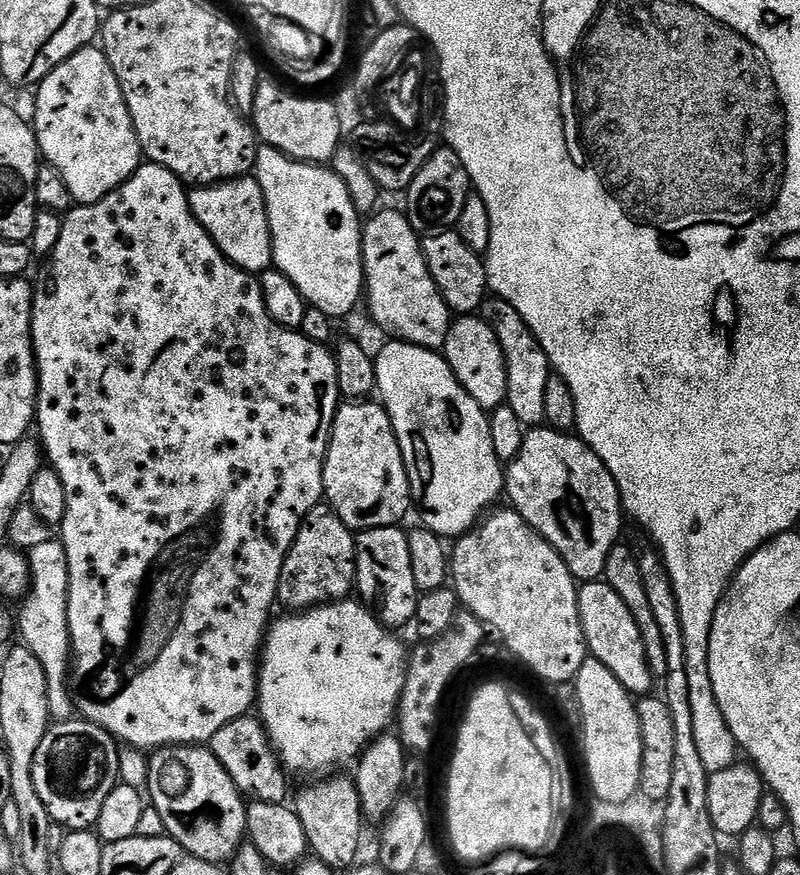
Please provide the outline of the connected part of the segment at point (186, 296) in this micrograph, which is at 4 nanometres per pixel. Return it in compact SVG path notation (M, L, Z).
M137 167L132 175L110 194L106 194L93 204L73 207L67 213L69 216L65 215L61 219L58 240L52 247L50 259L47 261L47 263L49 262L48 269L45 270L44 277L37 282L36 293L32 296L32 348L36 351L36 370L38 372L36 400L34 399L34 428L40 431L41 441L39 440L39 443L42 445L42 452L47 463L58 474L59 480L56 481L56 484L62 482L60 496L66 494L66 512L64 521L61 522L58 529L58 539L64 546L68 563L68 630L72 639L72 650L70 679L67 681L66 688L68 692L72 691L72 694L70 693L71 707L76 707L90 723L97 724L102 731L109 732L114 739L121 740L122 743L129 744L132 748L172 750L175 744L200 744L203 740L204 743L211 742L214 734L218 734L218 730L222 730L222 726L226 726L231 720L241 719L247 713L244 711L251 704L253 707L254 697L258 692L257 685L254 683L258 676L258 668L255 663L251 664L251 660L254 650L259 649L259 640L269 623L268 592L264 587L267 586L271 576L273 579L278 557L282 550L291 547L293 540L296 539L297 531L309 511L309 509L307 510L308 500L304 497L304 475L308 472L308 459L312 456L312 443L315 442L316 435L320 432L323 407L321 391L311 378L305 357L303 355L285 356L282 351L268 341L257 340L252 324L246 316L244 306L246 300L243 290L238 286L228 286L227 278L220 273L219 262L212 260L211 254L208 253L209 245L207 243L200 244L193 252L184 245L184 236L190 235L192 228L194 229L194 217L188 210L186 192L181 181L164 168L147 167Z

